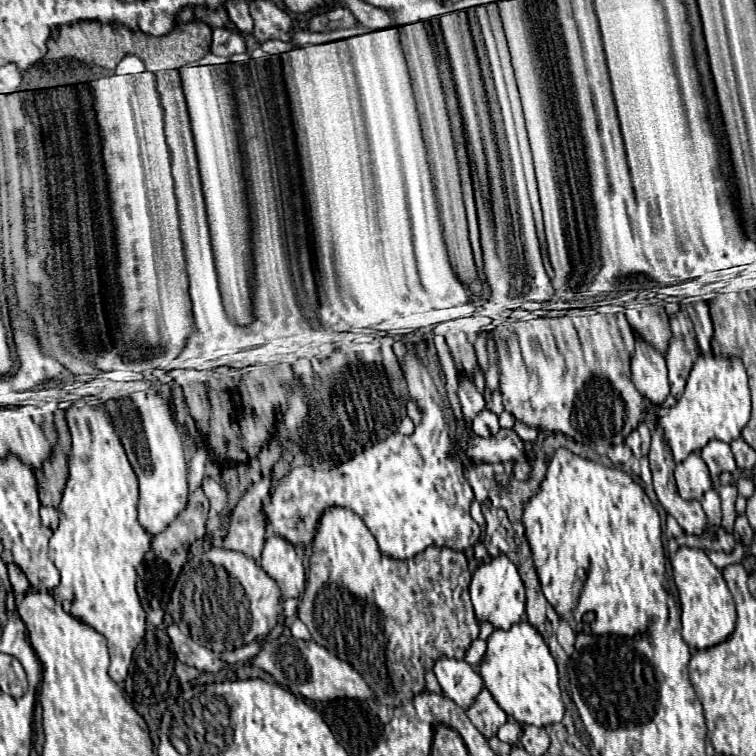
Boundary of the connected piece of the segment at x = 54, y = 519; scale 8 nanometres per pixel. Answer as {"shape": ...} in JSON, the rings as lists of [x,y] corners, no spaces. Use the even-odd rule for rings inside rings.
{"shape":[[[42,506],[40,508],[40,518],[42,518],[42,522],[44,522],[44,526],[48,526],[48,528],[58,528],[58,510],[56,508],[46,508],[46,506]]]}

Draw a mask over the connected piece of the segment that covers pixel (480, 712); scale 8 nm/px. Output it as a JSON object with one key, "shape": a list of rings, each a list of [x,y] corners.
{"shape":[[[488,690],[480,692],[480,696],[472,704],[472,708],[466,710],[466,716],[480,730],[480,734],[484,738],[496,736],[498,728],[508,720],[504,710],[500,710],[500,706],[496,706],[496,702],[492,702],[492,694],[488,694]]]}

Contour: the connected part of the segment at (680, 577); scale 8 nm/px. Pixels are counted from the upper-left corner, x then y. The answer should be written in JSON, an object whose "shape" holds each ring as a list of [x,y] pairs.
{"shape":[[[680,546],[670,560],[682,608],[682,638],[686,640],[686,644],[690,648],[702,650],[728,638],[728,634],[734,630],[736,608],[732,594],[722,578],[722,572],[710,562],[706,552],[700,548]]]}

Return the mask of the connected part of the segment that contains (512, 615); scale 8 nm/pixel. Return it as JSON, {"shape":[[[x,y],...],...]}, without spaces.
{"shape":[[[502,554],[498,558],[490,558],[482,566],[478,566],[470,582],[470,600],[478,622],[490,622],[494,628],[510,630],[516,622],[524,618],[524,610],[526,610],[524,584],[518,576],[516,566],[508,560],[508,556]]]}

